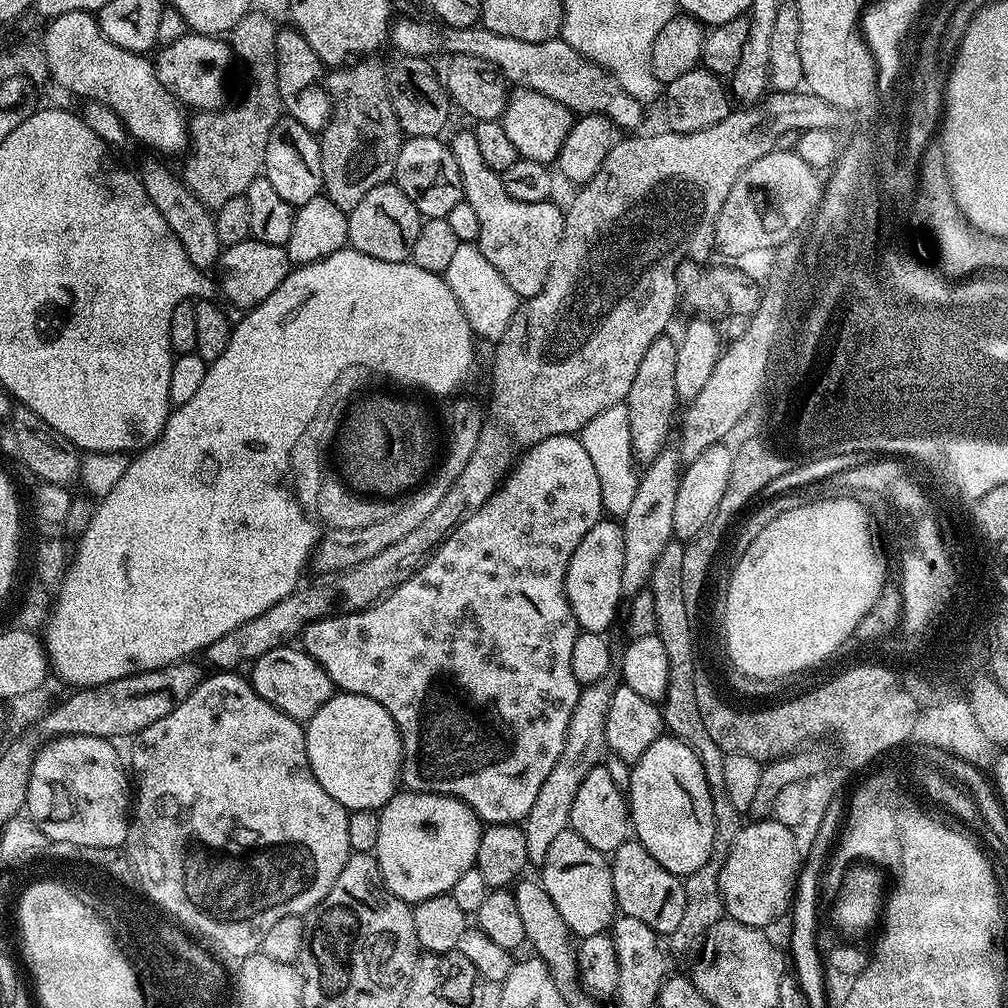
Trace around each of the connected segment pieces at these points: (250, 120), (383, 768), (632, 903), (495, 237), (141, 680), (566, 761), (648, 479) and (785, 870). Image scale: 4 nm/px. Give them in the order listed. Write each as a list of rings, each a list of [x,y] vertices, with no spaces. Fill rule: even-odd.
[[[253,10],[246,13],[242,22],[234,26],[230,33],[230,47],[237,61],[248,64],[252,71],[252,89],[244,96],[241,104],[233,108],[221,107],[219,110],[200,110],[196,117],[190,120],[190,151],[188,161],[184,164],[182,181],[185,187],[209,209],[217,210],[226,202],[230,202],[235,196],[243,196],[247,193],[250,182],[254,182],[256,176],[261,175],[264,159],[266,158],[266,142],[274,130],[276,123],[282,118],[282,105],[278,86],[276,85],[276,33],[278,25],[264,12]]]
[[[349,692],[334,694],[307,721],[304,741],[314,778],[349,812],[379,810],[396,795],[404,763],[400,731],[378,702]]]
[[[635,838],[622,842],[622,846],[618,846],[618,850],[611,853],[610,863],[617,909],[625,916],[638,918],[638,922],[646,922],[646,926],[653,928],[657,934],[679,933],[682,914],[686,914],[686,890],[683,879],[666,870],[666,866],[662,866],[662,862],[658,862],[658,858],[654,858],[654,854],[650,854],[650,850],[646,850],[646,846],[642,846]]]
[[[475,131],[456,132],[450,139],[454,162],[458,162],[458,174],[462,178],[464,200],[478,213],[480,238],[478,247],[486,254],[486,262],[506,278],[510,290],[518,298],[538,294],[546,286],[546,274],[550,274],[550,262],[564,229],[564,212],[551,199],[540,202],[522,202],[508,192],[504,177],[486,166]]]
[[[192,662],[168,664],[158,670],[139,672],[133,676],[123,676],[92,688],[80,688],[73,696],[68,696],[57,708],[49,707],[44,716],[34,725],[34,731],[43,738],[57,736],[97,736],[112,740],[116,736],[135,737],[137,732],[154,726],[158,718],[166,718],[200,685],[202,673]]]
[[[612,678],[599,680],[580,689],[580,697],[570,720],[567,740],[562,746],[562,754],[558,758],[554,770],[550,770],[550,778],[546,778],[546,782],[542,782],[542,790],[538,790],[538,798],[534,798],[534,806],[530,806],[530,814],[526,814],[522,821],[522,827],[526,834],[526,854],[529,865],[543,865],[546,853],[550,851],[554,838],[558,838],[558,834],[569,831],[568,819],[570,818],[570,806],[574,804],[574,794],[578,794],[578,786],[582,784],[582,778],[586,778],[586,774],[590,774],[590,770],[605,759],[608,746],[606,742],[606,710],[610,710],[610,698],[618,687],[617,681],[614,680]]]
[[[666,446],[653,460],[647,461],[646,467],[640,472],[638,490],[634,490],[634,503],[630,510],[622,518],[622,538],[626,542],[626,550],[622,550],[622,586],[625,593],[641,591],[651,581],[654,562],[658,562],[658,554],[666,550],[668,543],[674,539],[674,498],[678,498],[678,486],[680,485],[680,474],[682,471],[681,449],[674,446]]]
[[[756,818],[753,824],[745,823],[732,839],[726,862],[720,866],[720,893],[724,899],[724,911],[731,919],[751,928],[767,929],[780,915],[787,913],[794,903],[794,893],[802,867],[802,850],[794,834],[775,818]]]

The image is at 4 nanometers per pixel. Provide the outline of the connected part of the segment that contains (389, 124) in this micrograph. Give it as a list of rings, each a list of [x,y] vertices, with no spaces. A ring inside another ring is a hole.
[[[358,62],[343,70],[329,71],[326,76],[328,95],[332,97],[333,117],[318,136],[324,179],[322,192],[330,198],[330,202],[334,202],[334,206],[346,213],[358,206],[358,202],[362,202],[362,198],[366,198],[366,194],[374,190],[374,186],[387,184],[395,177],[398,154],[406,139],[390,102],[387,71],[372,63],[376,62]]]

